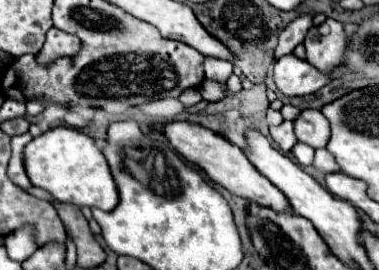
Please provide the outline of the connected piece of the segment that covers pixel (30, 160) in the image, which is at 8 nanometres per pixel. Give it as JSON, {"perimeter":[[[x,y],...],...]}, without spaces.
{"perimeter":[[[57,126],[33,138],[25,146],[25,170],[33,186],[47,190],[59,202],[101,208],[105,212],[111,212],[119,202],[119,192],[103,152],[95,146],[91,136],[75,128]]]}

